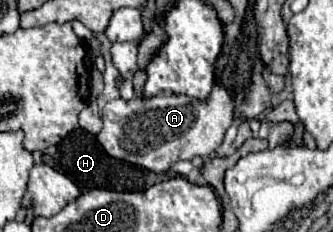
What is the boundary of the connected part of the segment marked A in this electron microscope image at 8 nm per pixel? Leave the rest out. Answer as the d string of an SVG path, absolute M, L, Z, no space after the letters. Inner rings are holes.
M218 84L206 102L176 94L158 94L146 100L138 96L132 100L116 98L104 106L102 120L104 128L96 138L112 158L162 174L178 160L192 160L194 156L206 158L216 152L234 120L234 100L228 90Z

